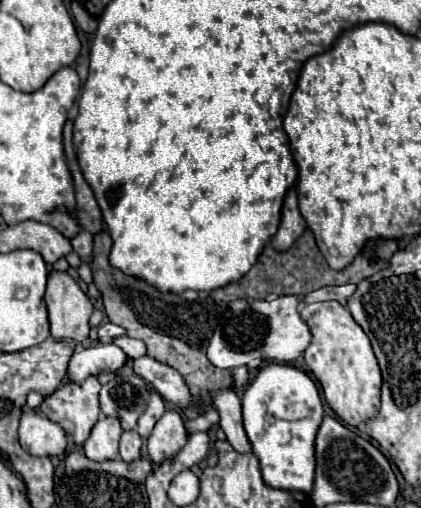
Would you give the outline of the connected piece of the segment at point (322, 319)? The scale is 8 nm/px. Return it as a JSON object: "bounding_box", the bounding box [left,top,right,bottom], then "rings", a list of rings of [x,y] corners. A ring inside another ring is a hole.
{"bounding_box":[300,301,382,427],"rings":[[[338,301],[306,303],[302,305],[300,315],[308,323],[312,333],[312,343],[304,351],[304,359],[322,385],[326,403],[348,425],[358,427],[360,423],[366,423],[378,413],[382,385],[382,375],[368,335],[354,321],[350,311]]]}

